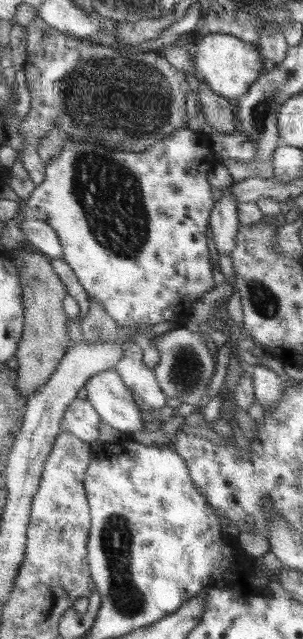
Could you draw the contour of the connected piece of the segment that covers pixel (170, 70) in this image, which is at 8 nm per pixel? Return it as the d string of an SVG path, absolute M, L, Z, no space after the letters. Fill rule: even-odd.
M36 16L32 23L30 23L30 26L28 26L26 41L26 63L23 65L23 70L26 82L28 82L28 90L30 90L30 111L28 115L20 121L18 132L24 136L24 142L26 142L26 147L20 151L21 160L28 171L29 178L34 184L42 183L45 178L45 165L38 155L38 144L40 144L40 140L44 138L44 135L50 132L52 126L62 128L66 137L72 140L78 140L78 138L80 138L80 140L86 140L86 142L92 141L90 144L96 146L98 146L98 143L94 143L94 141L100 141L106 149L112 149L112 151L114 151L114 149L118 149L118 151L134 151L136 153L148 150L148 148L156 142L166 139L172 132L187 125L189 117L186 115L186 97L190 95L190 86L188 86L186 75L184 72L176 70L176 68L157 51L142 51L137 48L123 49L120 45L107 47L92 39L76 38L64 32L54 31L38 16Z

